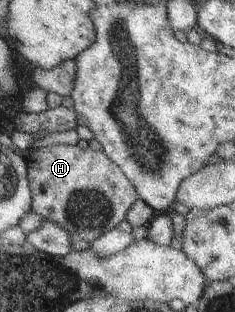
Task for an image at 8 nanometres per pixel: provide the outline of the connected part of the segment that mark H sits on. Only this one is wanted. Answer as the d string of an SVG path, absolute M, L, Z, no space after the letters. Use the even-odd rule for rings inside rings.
M56 144L37 148L28 157L33 212L56 222L75 239L93 241L118 227L137 200L138 194L132 182L103 150Z

